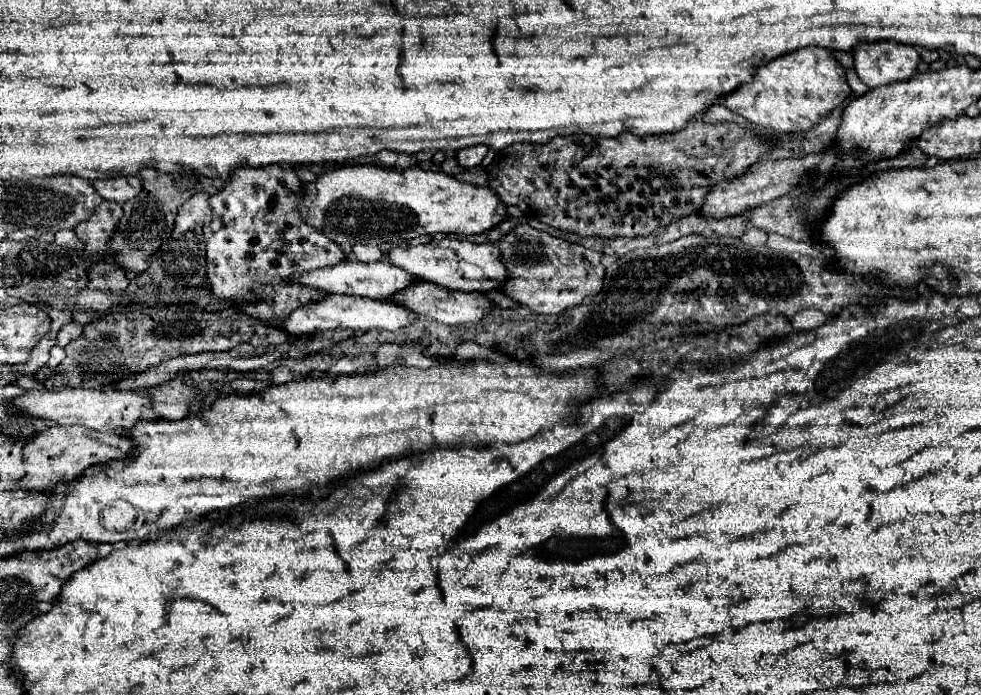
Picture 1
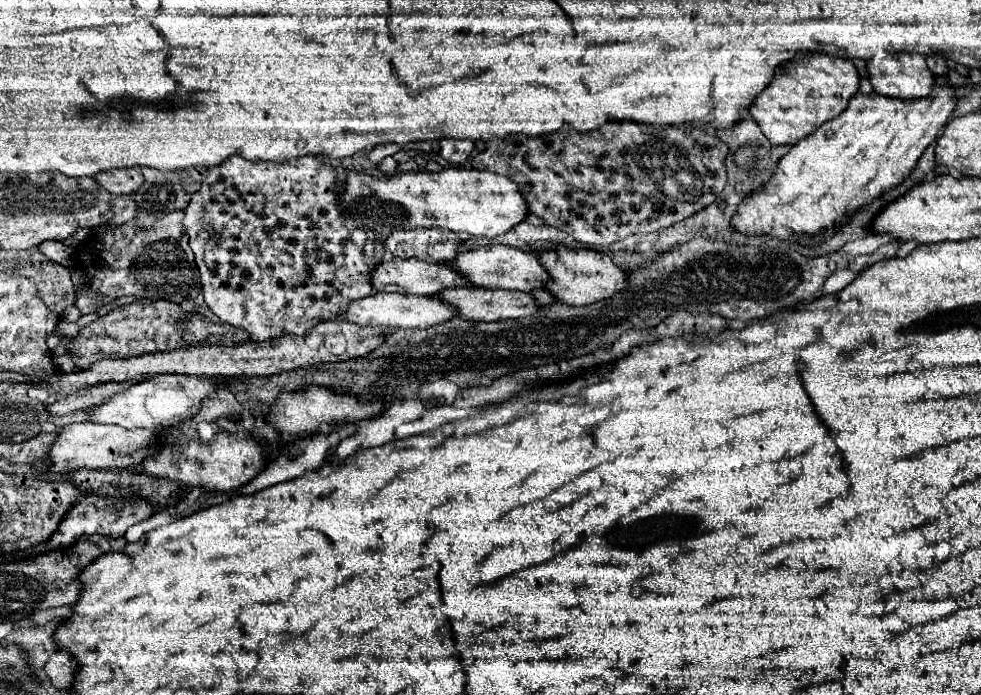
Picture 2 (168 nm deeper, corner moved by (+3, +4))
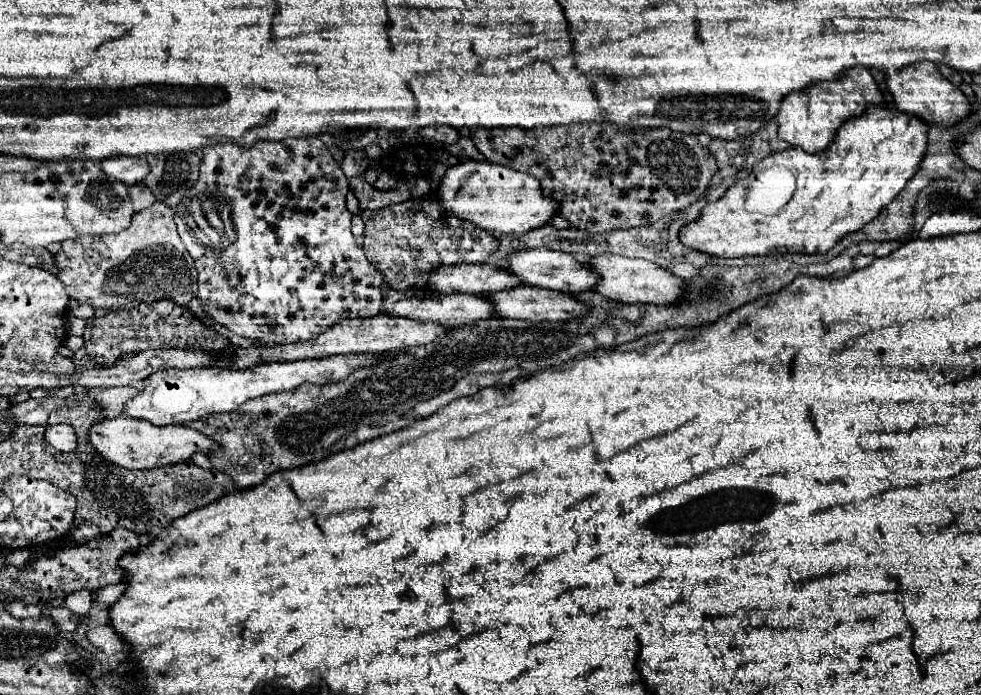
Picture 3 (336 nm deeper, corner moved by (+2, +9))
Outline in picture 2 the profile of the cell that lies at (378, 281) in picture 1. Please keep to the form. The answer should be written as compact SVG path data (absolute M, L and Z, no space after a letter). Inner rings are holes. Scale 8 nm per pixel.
M395 258L377 266L371 272L371 284L375 286L377 292L399 292L399 294L415 294L415 296L437 296L445 288L473 286L469 280L465 280L465 276L461 276L461 272L453 270L449 264L429 264L417 258L409 258L409 260Z

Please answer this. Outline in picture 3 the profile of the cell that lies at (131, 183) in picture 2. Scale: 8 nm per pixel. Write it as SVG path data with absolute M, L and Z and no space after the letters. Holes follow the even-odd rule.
M112 157L102 161L100 167L110 179L122 181L124 185L138 185L148 173L146 157Z

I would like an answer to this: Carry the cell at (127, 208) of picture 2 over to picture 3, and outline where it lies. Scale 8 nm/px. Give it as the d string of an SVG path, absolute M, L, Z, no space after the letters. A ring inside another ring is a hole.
M142 185L130 187L130 189L128 189L128 195L130 195L132 207L134 207L136 213L142 211L142 209L146 209L146 207L150 207L150 205L154 203L154 195L152 195L148 189L144 189Z

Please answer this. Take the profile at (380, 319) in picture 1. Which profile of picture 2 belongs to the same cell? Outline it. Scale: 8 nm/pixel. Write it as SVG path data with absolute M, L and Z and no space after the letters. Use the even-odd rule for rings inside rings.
M377 292L367 298L355 300L349 304L347 322L355 322L359 326L375 326L381 330L397 330L397 328L429 328L437 326L441 322L447 322L457 316L457 308L439 300L437 296L409 296L409 294L389 294L389 292Z

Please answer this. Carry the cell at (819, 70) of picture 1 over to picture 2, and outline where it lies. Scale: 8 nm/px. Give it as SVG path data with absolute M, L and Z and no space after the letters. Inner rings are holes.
M799 54L785 66L785 72L775 76L775 80L755 98L749 112L773 146L793 146L823 122L837 118L849 106L849 98L857 92L859 72L851 60L829 54Z

